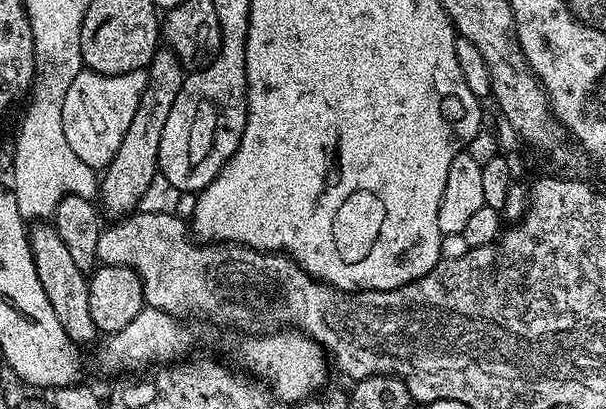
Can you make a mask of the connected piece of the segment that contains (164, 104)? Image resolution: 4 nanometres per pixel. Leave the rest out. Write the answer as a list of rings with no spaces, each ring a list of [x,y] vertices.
[[[168,48],[158,49],[149,61],[147,73],[147,88],[143,88],[143,96],[139,96],[139,108],[135,108],[135,116],[123,136],[123,144],[119,144],[119,152],[115,152],[111,164],[105,167],[99,178],[99,206],[113,220],[121,220],[134,213],[145,193],[152,188],[153,181],[158,181],[159,140],[163,140],[167,115],[171,113],[187,77],[186,67]]]

